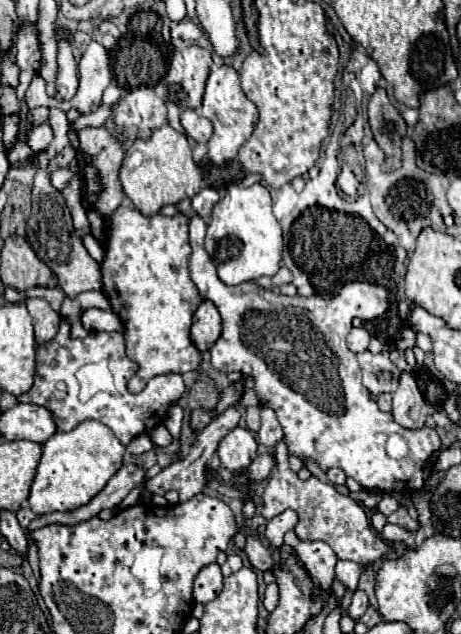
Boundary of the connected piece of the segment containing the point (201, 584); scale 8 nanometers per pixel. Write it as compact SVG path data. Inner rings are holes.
M209 564L199 570L195 584L193 584L193 598L195 602L207 604L211 602L223 588L223 576L219 564Z

